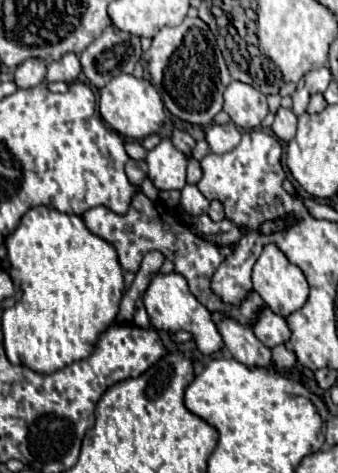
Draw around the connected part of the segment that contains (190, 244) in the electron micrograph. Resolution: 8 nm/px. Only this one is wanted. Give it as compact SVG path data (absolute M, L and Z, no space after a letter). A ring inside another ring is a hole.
M136 192L134 198L132 198L132 204L130 204L130 210L124 214L124 216L118 216L114 214L110 208L106 206L96 206L96 208L90 208L82 214L82 220L86 224L86 228L104 238L106 242L110 242L116 250L118 250L118 260L120 260L120 266L124 270L130 270L130 272L138 272L140 268L140 262L142 262L142 256L150 250L160 250L168 260L174 262L174 270L178 274L182 274L186 280L188 280L188 286L190 286L190 292L208 308L208 310L226 310L230 314L226 316L234 316L240 324L246 324L250 326L254 316L258 316L258 312L264 308L264 302L262 298L258 296L258 292L250 290L250 294L242 300L242 304L234 306L234 304L224 304L210 288L210 280L216 272L216 268L228 258L228 254L232 254L232 246L218 246L214 242L208 242L208 240L202 240L198 234L194 234L188 226L180 224L178 218L174 216L174 212L168 212L162 202L152 202L148 200L142 192Z

